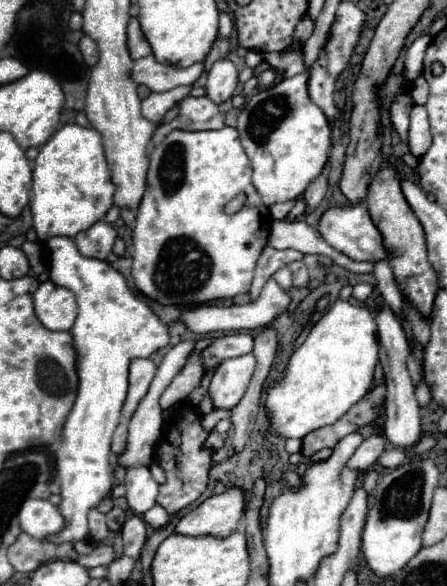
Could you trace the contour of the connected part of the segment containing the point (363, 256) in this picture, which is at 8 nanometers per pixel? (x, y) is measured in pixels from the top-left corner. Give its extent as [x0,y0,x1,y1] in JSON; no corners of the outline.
[318,205,386,261]

